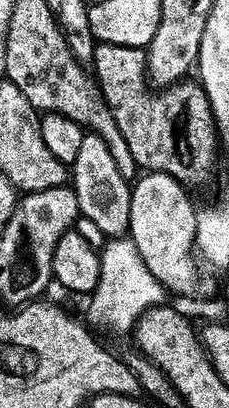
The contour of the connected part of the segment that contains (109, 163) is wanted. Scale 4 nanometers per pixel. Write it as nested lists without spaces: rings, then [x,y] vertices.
[[[87,133],[75,164],[70,168],[72,187],[78,198],[81,217],[94,223],[105,239],[125,237],[130,230],[133,187],[121,174],[112,150],[98,134]]]

